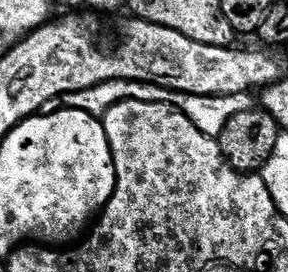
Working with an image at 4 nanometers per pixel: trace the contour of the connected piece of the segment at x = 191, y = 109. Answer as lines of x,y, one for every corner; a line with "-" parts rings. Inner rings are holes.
109,81
100,83
96,87
88,87
88,91
76,91
72,95
64,95
60,101
67,109
76,111
88,111
88,115
101,119
113,105
121,101
147,101
148,103
160,103
168,105
182,112
204,135
217,138
223,127
237,113
249,113
255,108
256,101
250,93
237,93
236,95
224,95
223,97
205,97
204,95
184,95
173,93
167,89
161,89
155,85
145,85
135,81

